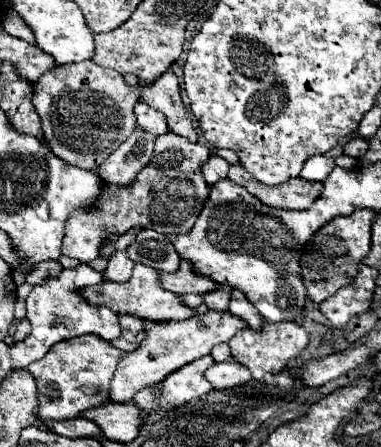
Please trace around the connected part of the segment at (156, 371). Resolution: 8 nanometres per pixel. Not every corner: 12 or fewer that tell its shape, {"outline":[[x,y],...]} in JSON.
{"outline":[[230,312],[148,324],[110,382],[112,402],[210,354],[248,324]]}

